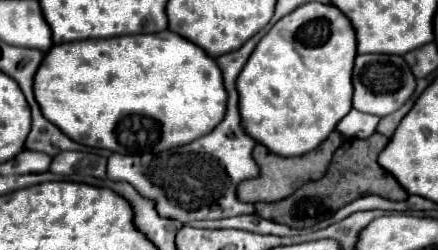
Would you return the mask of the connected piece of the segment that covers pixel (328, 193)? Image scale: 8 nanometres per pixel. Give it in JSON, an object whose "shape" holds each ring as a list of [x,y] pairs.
{"shape":[[[373,134],[367,140],[347,140],[335,152],[333,162],[323,178],[303,184],[289,198],[283,198],[279,202],[255,204],[257,214],[267,220],[275,220],[275,222],[281,222],[281,224],[287,224],[293,228],[309,228],[309,226],[333,216],[339,208],[343,208],[345,204],[349,204],[355,198],[365,196],[365,194],[381,194],[391,200],[405,200],[409,196],[405,192],[405,188],[395,180],[395,176],[385,172],[377,162],[377,158],[383,152],[387,142],[389,142],[389,138],[383,134]]]}

